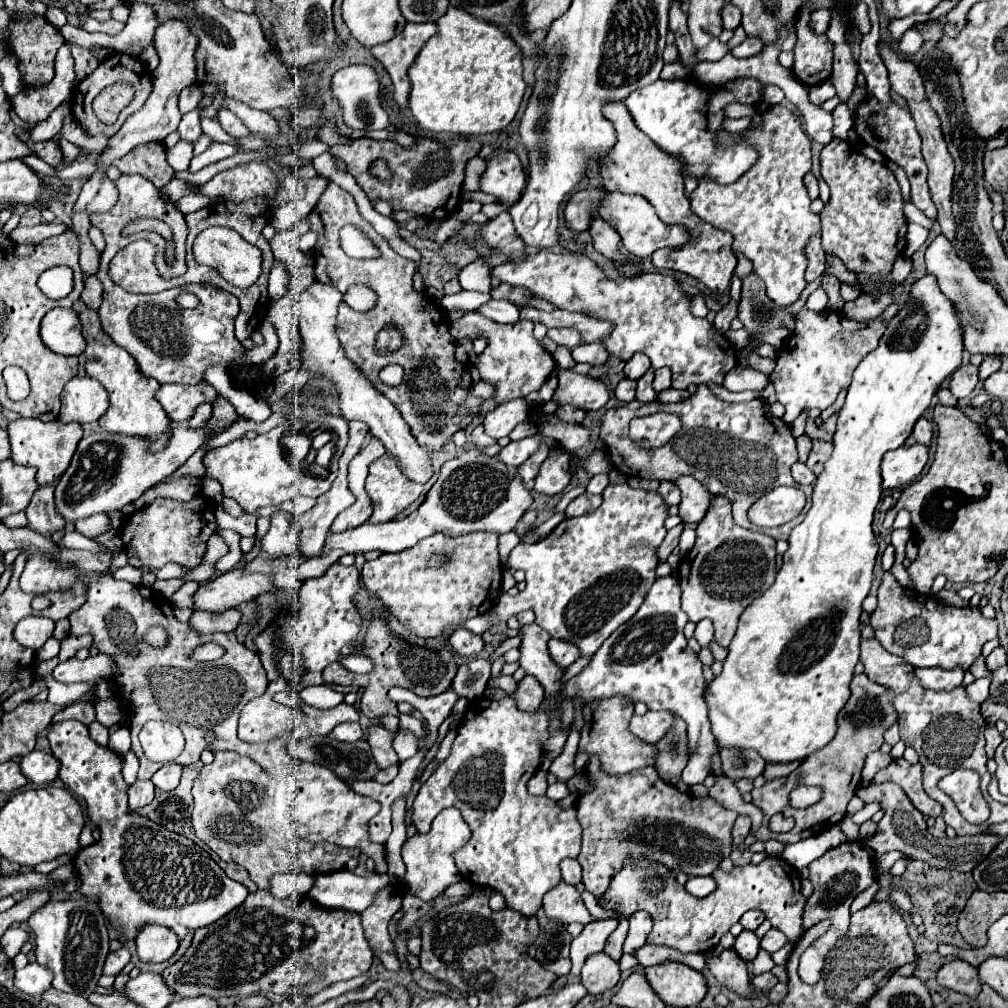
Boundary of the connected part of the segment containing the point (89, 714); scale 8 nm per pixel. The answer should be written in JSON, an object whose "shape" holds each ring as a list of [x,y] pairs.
{"shape":[[[85,702],[67,706],[65,710],[57,712],[53,718],[53,722],[61,722],[61,720],[79,720],[85,726],[89,726],[91,722],[95,722],[95,708],[91,704],[85,704]]]}

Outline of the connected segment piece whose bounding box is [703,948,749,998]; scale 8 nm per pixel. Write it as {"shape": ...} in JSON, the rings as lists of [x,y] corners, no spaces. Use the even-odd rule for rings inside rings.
{"shape":[[[733,948],[723,950],[719,956],[707,952],[703,956],[711,974],[717,978],[721,986],[727,986],[731,992],[743,998],[749,994],[749,973],[746,963]]]}

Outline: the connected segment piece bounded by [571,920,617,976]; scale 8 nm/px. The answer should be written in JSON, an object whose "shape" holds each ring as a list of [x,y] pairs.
{"shape":[[[597,920],[585,926],[585,930],[571,942],[571,974],[579,976],[587,956],[599,954],[605,948],[607,936],[617,928],[617,920]]]}

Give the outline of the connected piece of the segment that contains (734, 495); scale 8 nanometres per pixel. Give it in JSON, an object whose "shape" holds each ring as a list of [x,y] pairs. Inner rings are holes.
{"shape":[[[699,386],[697,394],[693,394],[685,402],[677,404],[643,404],[643,402],[629,402],[625,406],[611,408],[606,411],[606,416],[601,420],[601,438],[607,444],[607,454],[611,458],[611,464],[625,476],[639,476],[639,478],[649,478],[649,480],[675,480],[681,474],[695,476],[713,496],[721,494],[727,496],[733,504],[733,520],[741,528],[749,530],[759,530],[757,526],[747,522],[747,502],[757,502],[761,498],[761,492],[769,492],[775,486],[795,486],[793,476],[791,476],[791,464],[797,462],[797,448],[795,448],[795,438],[791,434],[791,428],[775,418],[771,414],[769,402],[757,398],[751,402],[741,402],[741,404],[731,404],[719,400],[707,386]],[[657,412],[671,412],[681,418],[681,430],[661,448],[641,448],[629,438],[629,422],[637,416],[647,416],[647,414],[657,414]]]}

